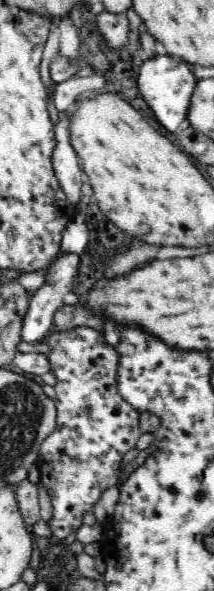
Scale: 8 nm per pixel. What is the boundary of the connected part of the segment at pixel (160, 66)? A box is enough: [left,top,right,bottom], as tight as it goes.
[138,55,193,134]

